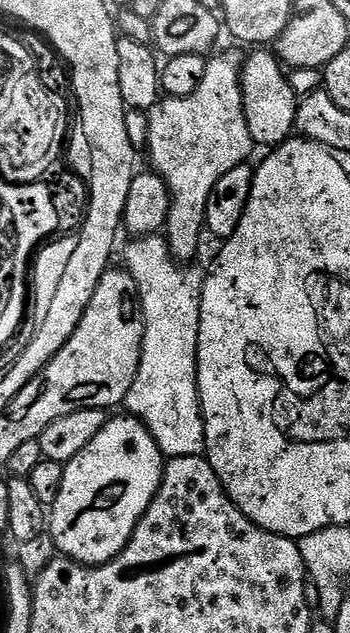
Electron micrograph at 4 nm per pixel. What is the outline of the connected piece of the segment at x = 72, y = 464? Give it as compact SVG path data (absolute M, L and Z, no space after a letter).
M122 414L114 420L113 417L106 419L103 430L99 430L99 434L95 434L95 438L91 438L91 442L83 446L83 450L79 450L79 454L75 454L75 458L71 458L65 465L59 498L55 498L47 516L47 532L53 537L58 553L62 557L90 566L114 560L128 546L137 523L157 497L166 463L165 453L137 417Z

